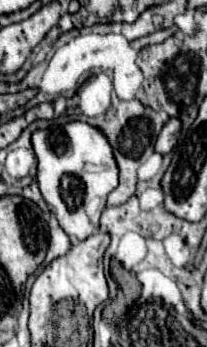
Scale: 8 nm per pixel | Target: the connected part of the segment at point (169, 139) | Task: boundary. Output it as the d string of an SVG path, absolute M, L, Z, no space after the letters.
M169 119L169 121L165 123L165 127L163 127L163 131L159 133L159 139L157 139L157 143L155 143L155 151L161 153L161 155L167 155L167 153L175 147L179 131L181 131L179 119Z

